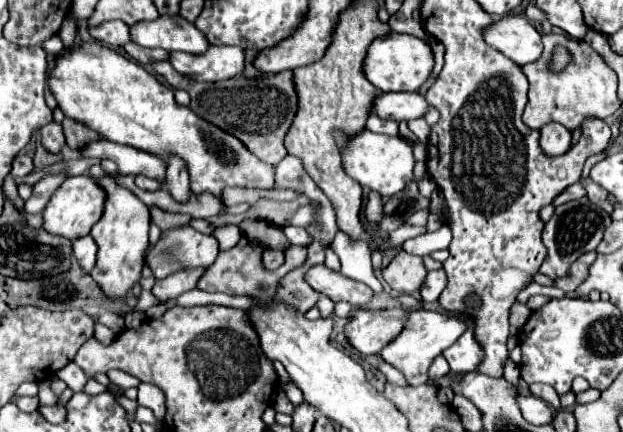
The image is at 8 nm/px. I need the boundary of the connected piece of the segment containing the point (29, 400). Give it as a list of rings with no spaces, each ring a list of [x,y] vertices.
[[[18,397],[16,407],[24,413],[34,413],[38,407],[38,397]]]

